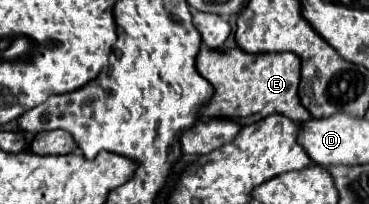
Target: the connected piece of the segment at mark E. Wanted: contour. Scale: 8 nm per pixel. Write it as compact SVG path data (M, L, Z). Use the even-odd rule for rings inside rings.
M201 47L197 61L199 75L213 85L211 99L199 109L199 119L231 119L239 125L251 125L273 113L287 115L291 121L301 123L311 119L309 111L297 97L301 77L301 61L295 53L245 53L241 49L207 49Z

